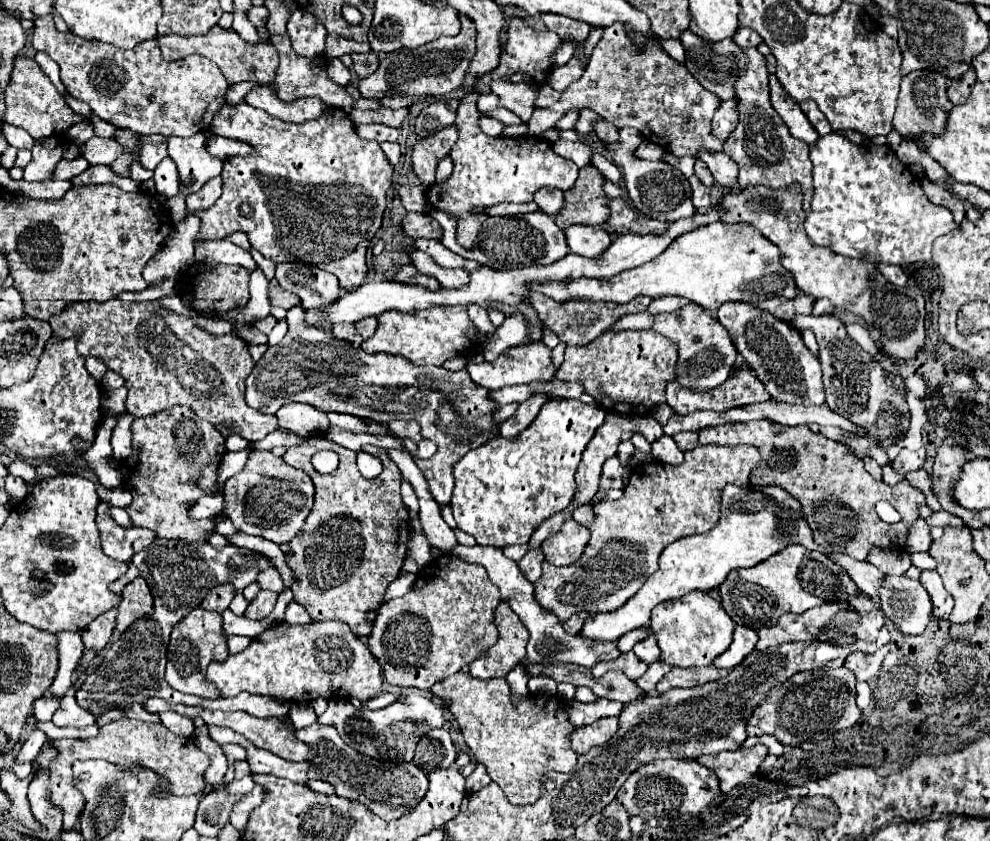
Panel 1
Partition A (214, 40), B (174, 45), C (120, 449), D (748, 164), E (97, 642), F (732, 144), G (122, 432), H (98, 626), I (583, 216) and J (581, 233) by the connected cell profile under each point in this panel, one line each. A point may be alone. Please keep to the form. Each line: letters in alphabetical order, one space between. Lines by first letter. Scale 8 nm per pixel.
A B
C G
D F
E H
I
J

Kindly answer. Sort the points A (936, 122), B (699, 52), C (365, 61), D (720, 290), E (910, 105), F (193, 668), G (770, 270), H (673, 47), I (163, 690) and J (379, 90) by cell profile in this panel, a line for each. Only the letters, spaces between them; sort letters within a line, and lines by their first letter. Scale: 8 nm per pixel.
A E
B
C
D G
F
H
I
J

